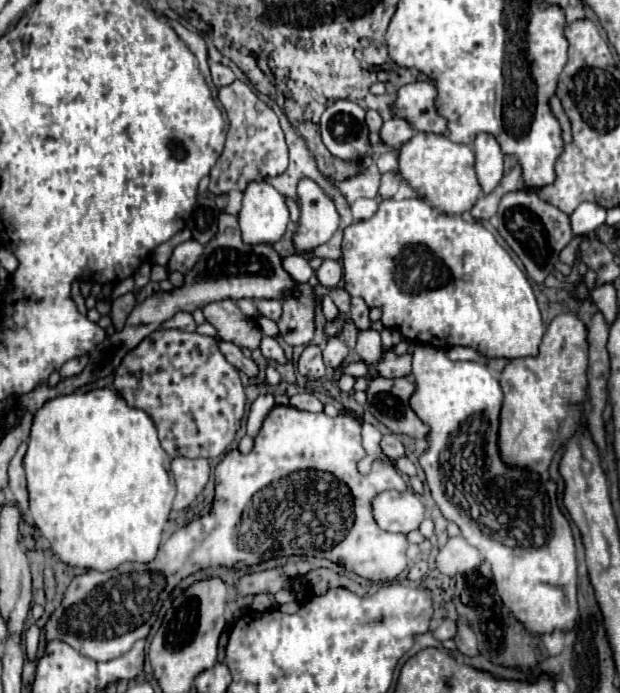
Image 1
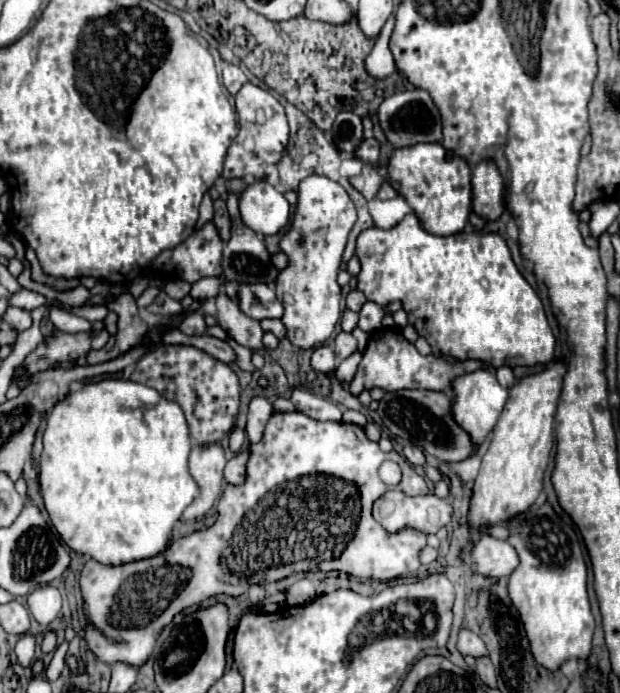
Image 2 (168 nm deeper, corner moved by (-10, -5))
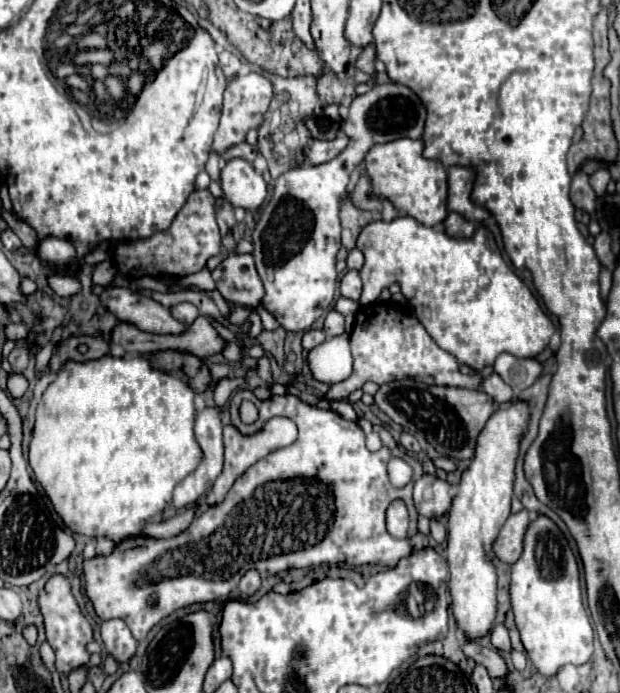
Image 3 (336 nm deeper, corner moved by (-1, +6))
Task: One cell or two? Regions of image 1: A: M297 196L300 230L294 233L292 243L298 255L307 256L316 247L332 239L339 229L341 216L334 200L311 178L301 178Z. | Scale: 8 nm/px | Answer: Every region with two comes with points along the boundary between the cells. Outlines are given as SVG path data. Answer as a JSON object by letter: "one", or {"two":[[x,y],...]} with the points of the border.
{"A":"one"}

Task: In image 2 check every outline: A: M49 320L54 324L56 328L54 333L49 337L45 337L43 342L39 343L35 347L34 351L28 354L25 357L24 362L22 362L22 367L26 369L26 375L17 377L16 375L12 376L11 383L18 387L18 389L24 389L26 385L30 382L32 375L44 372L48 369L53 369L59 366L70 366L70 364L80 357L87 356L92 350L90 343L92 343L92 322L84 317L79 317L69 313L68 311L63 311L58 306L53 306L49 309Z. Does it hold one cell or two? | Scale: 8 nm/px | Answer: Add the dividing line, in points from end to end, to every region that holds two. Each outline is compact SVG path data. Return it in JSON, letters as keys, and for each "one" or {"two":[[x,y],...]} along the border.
{"A":{"two":[[56,329],[66,332],[89,332]]}}

